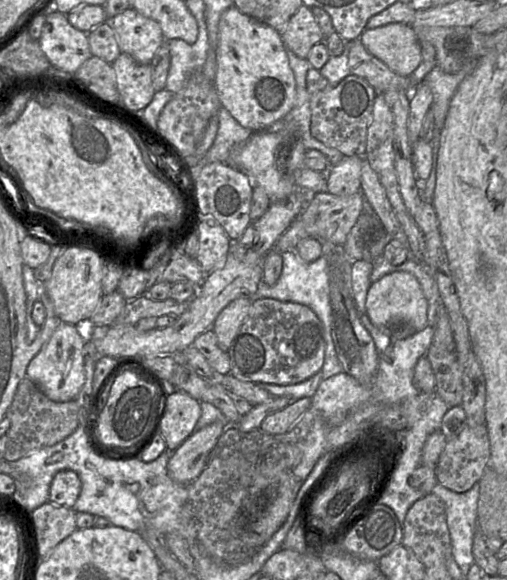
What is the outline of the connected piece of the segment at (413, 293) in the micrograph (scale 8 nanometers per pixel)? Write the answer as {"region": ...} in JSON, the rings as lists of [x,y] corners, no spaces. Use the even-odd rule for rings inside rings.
{"region":[[[394,272],[371,284],[366,299],[366,314],[373,325],[380,329],[394,324],[408,324],[416,332],[428,326],[428,301],[419,281],[408,272]]]}

